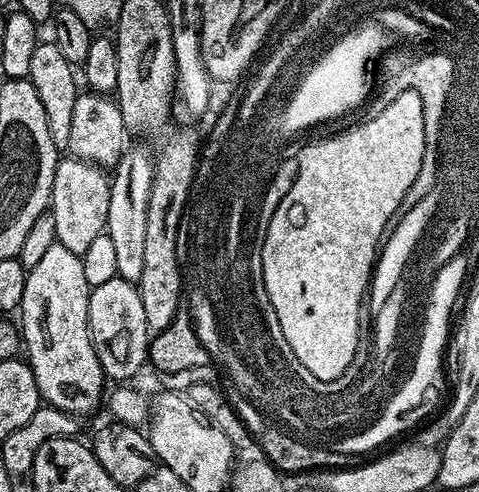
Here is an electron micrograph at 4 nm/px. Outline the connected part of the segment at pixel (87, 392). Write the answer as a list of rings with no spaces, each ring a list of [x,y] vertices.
[[[54,244],[52,247],[48,247],[48,252],[44,254],[44,259],[40,259],[40,263],[36,263],[36,267],[32,267],[28,270],[26,275],[26,282],[24,283],[24,299],[20,306],[20,314],[22,313],[22,321],[20,320],[20,332],[22,335],[22,344],[24,346],[25,356],[28,358],[28,364],[30,370],[34,372],[34,378],[36,379],[36,387],[38,388],[39,398],[47,405],[55,405],[60,411],[65,413],[73,413],[75,417],[82,419],[85,418],[85,413],[90,413],[98,404],[103,404],[104,401],[104,389],[102,393],[102,384],[107,384],[108,378],[105,373],[102,372],[100,367],[100,359],[96,355],[94,350],[94,344],[92,343],[92,335],[90,334],[90,328],[88,327],[88,303],[90,302],[90,290],[91,286],[88,283],[88,279],[84,279],[84,263],[81,256],[72,251],[68,251],[68,247],[63,245]]]

